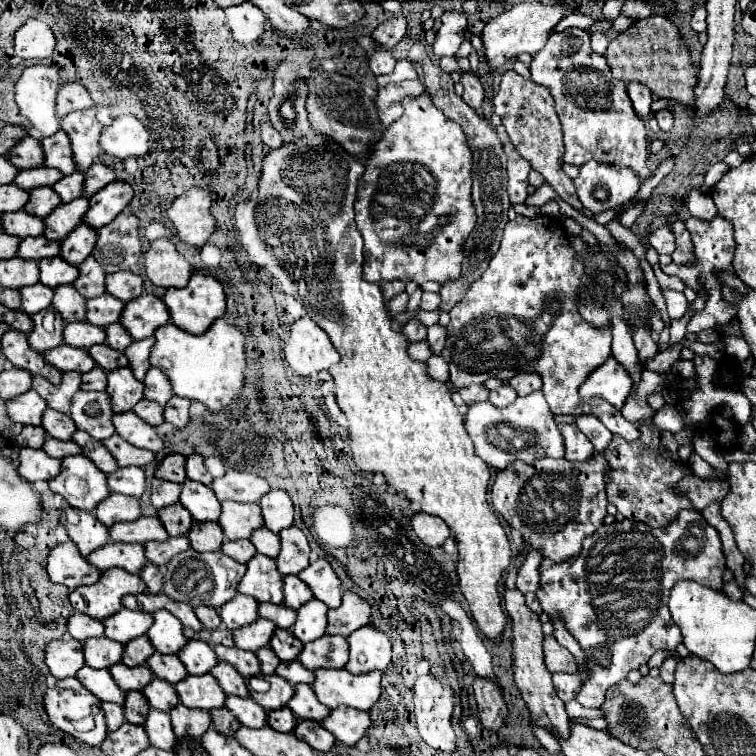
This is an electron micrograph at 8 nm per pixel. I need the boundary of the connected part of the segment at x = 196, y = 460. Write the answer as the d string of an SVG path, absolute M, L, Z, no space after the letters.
M193 453L187 457L187 477L193 479L193 481L199 481L203 485L211 485L213 477L207 473L205 465L203 465L203 457L199 453Z

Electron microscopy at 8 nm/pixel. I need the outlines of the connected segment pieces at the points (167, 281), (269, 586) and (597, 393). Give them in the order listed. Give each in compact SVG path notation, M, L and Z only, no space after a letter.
M157 239L145 251L145 269L153 285L185 287L193 275L191 263L169 239Z
M257 553L247 565L247 573L239 583L239 593L251 595L259 603L269 601L279 605L283 601L283 575L277 571L275 561Z
M609 357L579 385L579 395L583 403L591 399L603 399L621 411L631 393L631 387L633 381L629 373L623 369L623 365Z

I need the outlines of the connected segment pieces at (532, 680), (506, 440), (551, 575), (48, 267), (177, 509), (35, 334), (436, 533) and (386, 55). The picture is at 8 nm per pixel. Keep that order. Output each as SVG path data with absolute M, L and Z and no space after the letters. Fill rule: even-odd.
M505 589L503 593L505 599L505 609L511 617L513 623L513 673L515 673L515 683L531 711L531 717L535 723L539 723L545 729L557 729L563 737L567 735L567 713L565 713L565 703L557 697L553 681L551 681L551 673L547 671L545 663L543 663L543 631L541 631L541 623L539 617L529 611L529 607L525 605L525 597L521 591L517 589Z
M541 391L518 397L510 407L495 407L489 401L469 405L465 413L465 429L475 445L475 455L495 469L503 469L515 459L533 463L541 457L563 457L565 449L553 413ZM499 427L507 427L507 433L501 433Z
M695 509L679 511L677 519L657 529L631 519L603 525L583 541L583 551L573 563L571 561L553 563L551 559L545 557L539 567L541 581L537 589L537 599L543 611L549 615L549 619L561 619L565 623L567 631L579 641L581 649L587 655L589 673L587 679L583 681L581 691L577 693L577 701L583 707L601 707L605 703L607 689L627 679L629 671L639 671L641 665L647 665L649 657L655 651L673 651L681 643L683 635L679 627L673 623L667 607L671 587L679 581L697 581L705 587L721 589L723 587L721 577L725 569L727 565L725 565L725 553L721 547L719 531L711 527L705 521L705 517ZM603 645L611 655L607 665L599 665L593 659L599 647Z
M47 257L39 261L41 283L47 287L57 287L63 283L73 283L79 277L79 269L67 263L63 257Z
M175 503L171 507L161 509L159 519L171 537L187 535L189 529L193 527L193 517L189 511L185 511L185 507L181 507L181 503Z
M35 313L33 315L33 321L35 321L35 329L29 333L29 343L31 343L33 349L37 349L39 353L43 353L43 351L53 349L53 347L57 347L57 345L63 343L65 321L63 321L63 317L59 313L55 315L55 331L53 333L47 333L41 327L41 313Z
M415 513L411 519L411 525L419 535L419 539L429 547L443 545L445 539L449 539L451 535L451 529L445 525L445 521L429 513Z
M373 51L371 57L369 57L369 67L375 75L387 75L393 71L395 67L395 57L389 53L389 51Z

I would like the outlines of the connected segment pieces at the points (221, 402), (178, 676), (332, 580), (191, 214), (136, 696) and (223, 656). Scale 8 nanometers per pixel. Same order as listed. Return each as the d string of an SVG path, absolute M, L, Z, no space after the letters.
M217 319L207 329L207 333L191 335L187 331L181 331L177 325L167 323L165 327L157 329L155 339L157 341L151 351L151 365L161 369L171 379L173 393L177 397L199 401L215 413L239 401L247 371L245 333L239 327L229 325L225 319Z
M153 653L147 659L149 669L153 671L155 677L161 677L169 683L179 683L181 679L185 679L185 675L189 675L185 671L185 665L181 663L181 659L177 655L163 655L163 653Z
M319 559L311 563L307 569L299 573L299 579L309 585L313 595L323 601L329 609L335 609L341 605L341 579L337 577L335 569L325 561Z
M191 187L173 201L167 209L167 217L173 221L181 241L203 247L215 231L215 219L209 213L211 191L203 187Z
M129 691L125 697L125 717L129 723L143 725L149 713L149 703L141 691Z
M217 645L217 647L213 647L213 651L217 653L217 657L221 659L221 661L227 661L227 663L231 663L245 679L251 679L251 677L255 677L255 675L261 675L261 663L259 663L259 659L257 659L257 655L255 653L251 653L251 651L241 651L241 649L237 649L237 647L223 647L223 645Z

